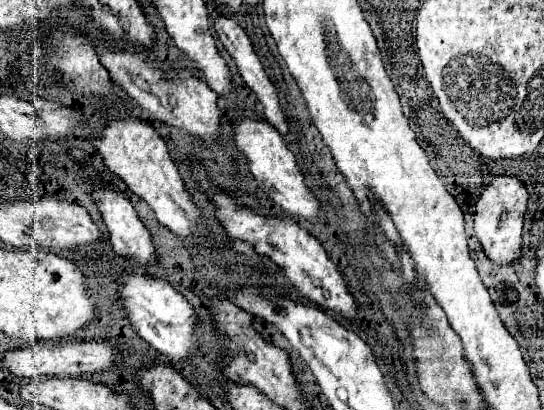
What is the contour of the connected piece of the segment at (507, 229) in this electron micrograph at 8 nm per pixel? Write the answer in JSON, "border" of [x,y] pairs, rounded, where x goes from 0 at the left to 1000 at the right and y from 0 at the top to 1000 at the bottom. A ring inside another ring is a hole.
{"border":[[[912,427],[904,446],[890,451],[882,485],[871,500],[871,563],[886,593],[890,617],[908,641],[941,641],[956,627],[960,602],[960,549],[963,520],[971,510],[971,461],[963,441],[938,427]]]}

